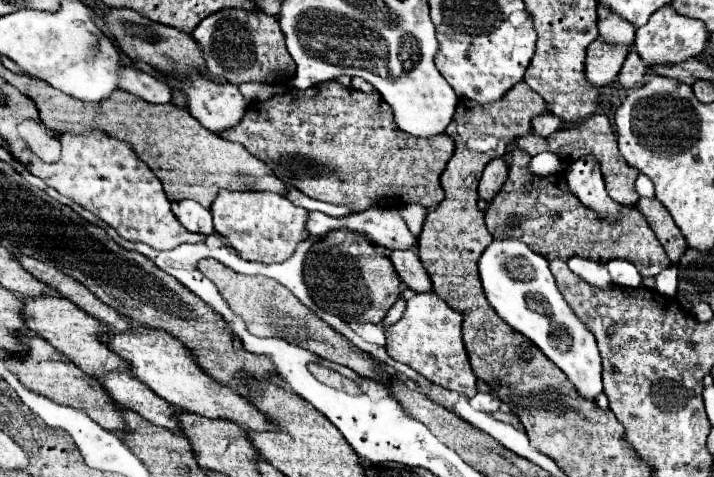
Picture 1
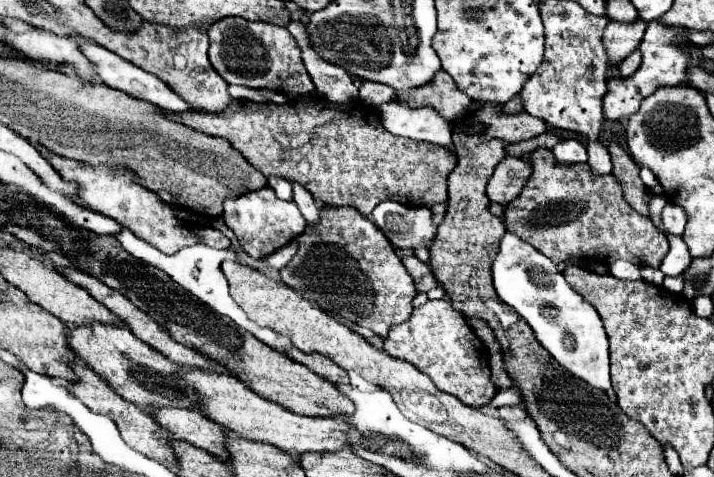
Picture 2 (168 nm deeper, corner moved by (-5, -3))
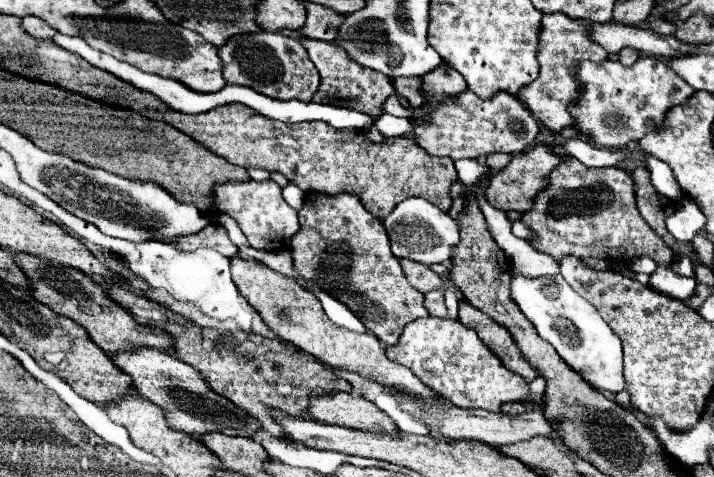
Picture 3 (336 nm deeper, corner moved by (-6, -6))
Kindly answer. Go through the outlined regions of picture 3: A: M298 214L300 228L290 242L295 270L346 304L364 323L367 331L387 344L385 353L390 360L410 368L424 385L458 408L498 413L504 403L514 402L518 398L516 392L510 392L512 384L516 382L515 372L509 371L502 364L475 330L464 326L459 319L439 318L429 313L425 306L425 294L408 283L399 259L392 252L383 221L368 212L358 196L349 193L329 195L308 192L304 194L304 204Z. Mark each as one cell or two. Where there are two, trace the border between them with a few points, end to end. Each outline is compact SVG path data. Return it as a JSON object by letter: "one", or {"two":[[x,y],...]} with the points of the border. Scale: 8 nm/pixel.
{"A":{"two":[[431,315],[418,317],[410,321],[401,331],[397,341],[388,347]]}}

